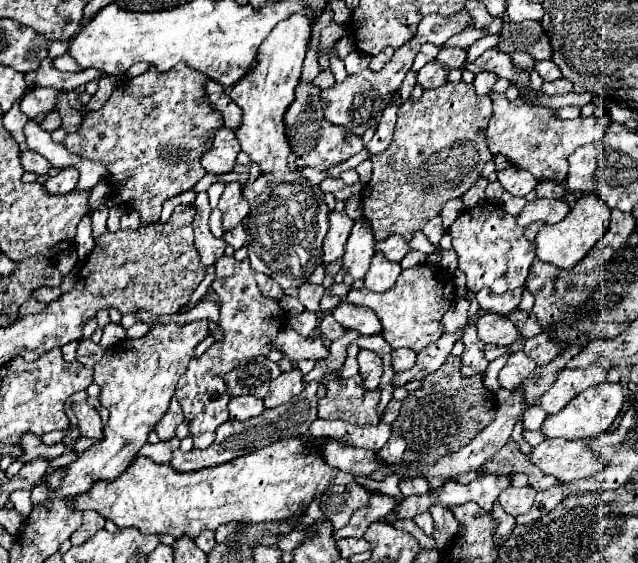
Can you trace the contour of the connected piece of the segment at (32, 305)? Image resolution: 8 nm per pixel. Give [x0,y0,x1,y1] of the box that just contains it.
[19,299,47,317]

